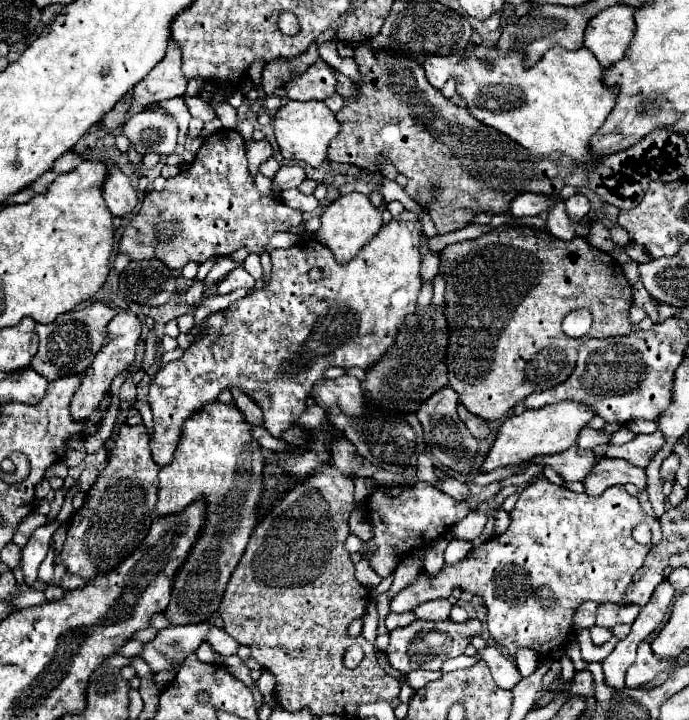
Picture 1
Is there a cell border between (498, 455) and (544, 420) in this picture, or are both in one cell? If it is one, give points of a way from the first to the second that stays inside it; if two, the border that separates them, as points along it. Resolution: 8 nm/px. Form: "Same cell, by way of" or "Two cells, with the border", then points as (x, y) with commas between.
Same cell, by way of (521, 441)

